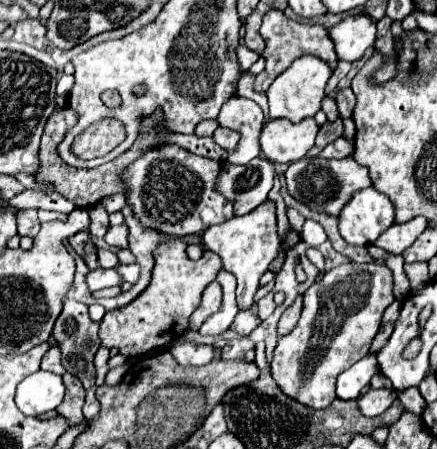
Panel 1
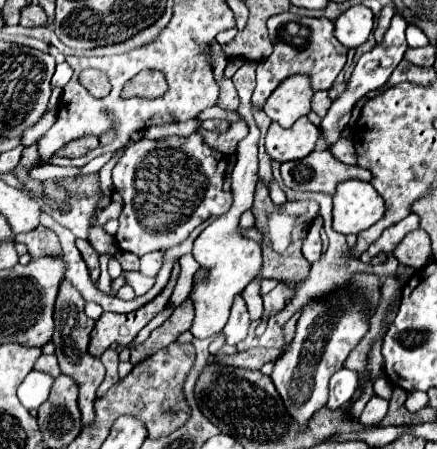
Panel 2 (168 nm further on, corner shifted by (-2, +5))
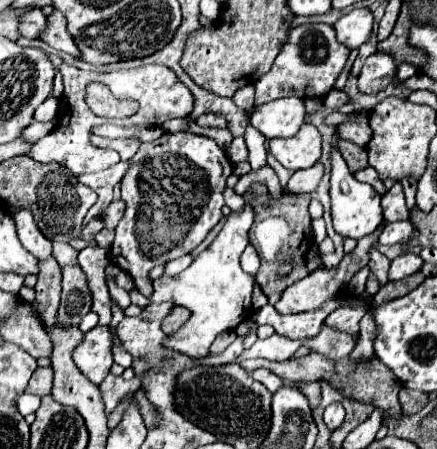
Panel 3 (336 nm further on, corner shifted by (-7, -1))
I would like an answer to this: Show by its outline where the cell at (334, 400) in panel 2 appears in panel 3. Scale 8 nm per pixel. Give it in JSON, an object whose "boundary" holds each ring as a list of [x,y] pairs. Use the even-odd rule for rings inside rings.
{"boundary":[[[333,401],[323,413],[323,421],[331,431],[335,431],[343,423],[343,419],[345,419],[345,407],[339,401]]]}

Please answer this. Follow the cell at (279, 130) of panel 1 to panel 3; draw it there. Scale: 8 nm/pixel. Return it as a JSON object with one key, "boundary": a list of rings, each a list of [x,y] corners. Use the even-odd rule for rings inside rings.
{"boundary":[[[303,125],[295,137],[281,139],[275,137],[269,141],[269,153],[287,169],[307,169],[315,165],[321,157],[321,135],[317,127]]]}

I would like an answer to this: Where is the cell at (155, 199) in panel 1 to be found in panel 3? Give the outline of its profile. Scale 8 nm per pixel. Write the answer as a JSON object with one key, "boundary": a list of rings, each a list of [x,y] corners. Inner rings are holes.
{"boundary":[[[187,131],[175,135],[163,135],[157,141],[143,143],[139,151],[133,155],[133,159],[129,161],[129,169],[121,179],[121,199],[127,203],[127,211],[115,229],[117,235],[109,253],[113,257],[111,263],[127,271],[135,279],[137,289],[145,297],[151,295],[149,271],[155,265],[163,265],[169,259],[177,259],[193,251],[205,239],[205,235],[223,219],[221,211],[225,205],[223,189],[231,173],[233,173],[231,161],[213,139],[199,137]]]}

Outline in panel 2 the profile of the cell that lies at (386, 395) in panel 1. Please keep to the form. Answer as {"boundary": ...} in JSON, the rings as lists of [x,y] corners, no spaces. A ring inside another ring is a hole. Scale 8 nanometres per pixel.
{"boundary":[[[374,395],[374,397],[366,403],[366,407],[364,407],[364,411],[362,411],[362,415],[360,415],[358,421],[360,421],[364,427],[378,425],[378,423],[384,419],[386,411],[388,411],[388,401]]]}

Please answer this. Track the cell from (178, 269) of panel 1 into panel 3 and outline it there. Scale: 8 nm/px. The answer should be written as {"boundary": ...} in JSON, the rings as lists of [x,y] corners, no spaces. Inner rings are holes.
{"boundary":[[[97,325],[85,333],[83,343],[73,351],[73,359],[81,373],[99,385],[113,363],[113,329],[109,325]]]}

